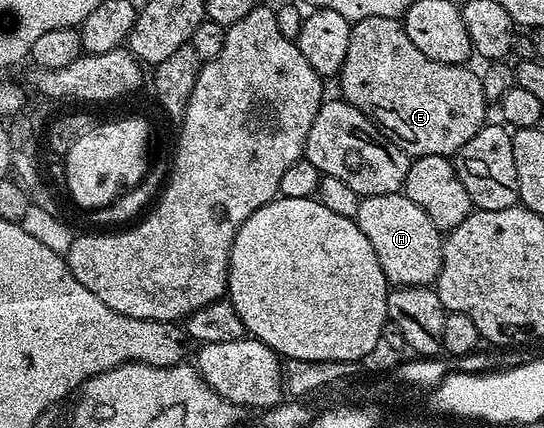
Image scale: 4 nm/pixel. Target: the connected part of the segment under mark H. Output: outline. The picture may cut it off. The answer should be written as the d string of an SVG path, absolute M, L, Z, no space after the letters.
M402 192L365 197L360 200L353 219L357 227L361 227L361 235L369 239L373 255L377 255L377 263L381 263L381 271L392 286L430 286L438 278L445 237L413 199L403 196Z

